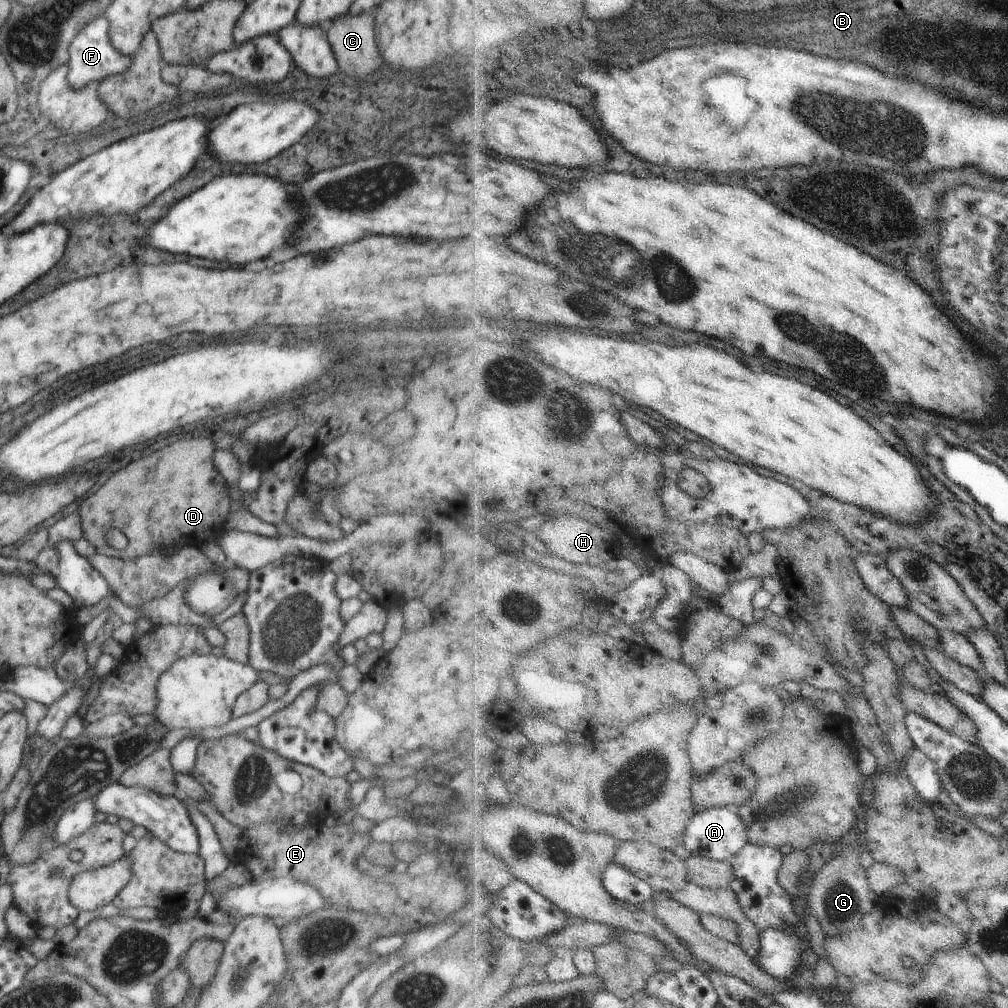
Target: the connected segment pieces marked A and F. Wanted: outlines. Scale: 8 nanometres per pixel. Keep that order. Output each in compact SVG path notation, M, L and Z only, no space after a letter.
M711 807L703 808L702 812L695 815L685 837L684 846L693 855L705 856L722 862L728 858L737 857L748 846L748 842L750 842L748 826L744 824L744 820L736 810L729 807Z
M98 17L85 26L82 31L74 32L69 45L67 81L72 89L81 89L90 83L99 83L106 77L121 75L129 70L131 58L120 54L110 42L109 22L106 17Z

